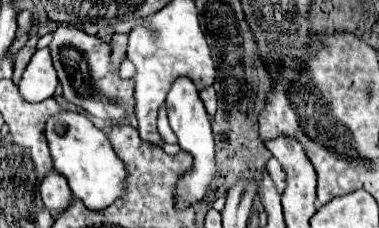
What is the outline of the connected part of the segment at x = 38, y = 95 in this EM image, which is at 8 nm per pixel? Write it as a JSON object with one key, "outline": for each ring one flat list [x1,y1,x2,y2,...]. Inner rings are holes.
{"outline":[[49,48,37,50,21,76,21,82,19,82,21,96,27,102,41,102,53,96,57,84,59,80,57,80,53,62,51,62]]}

